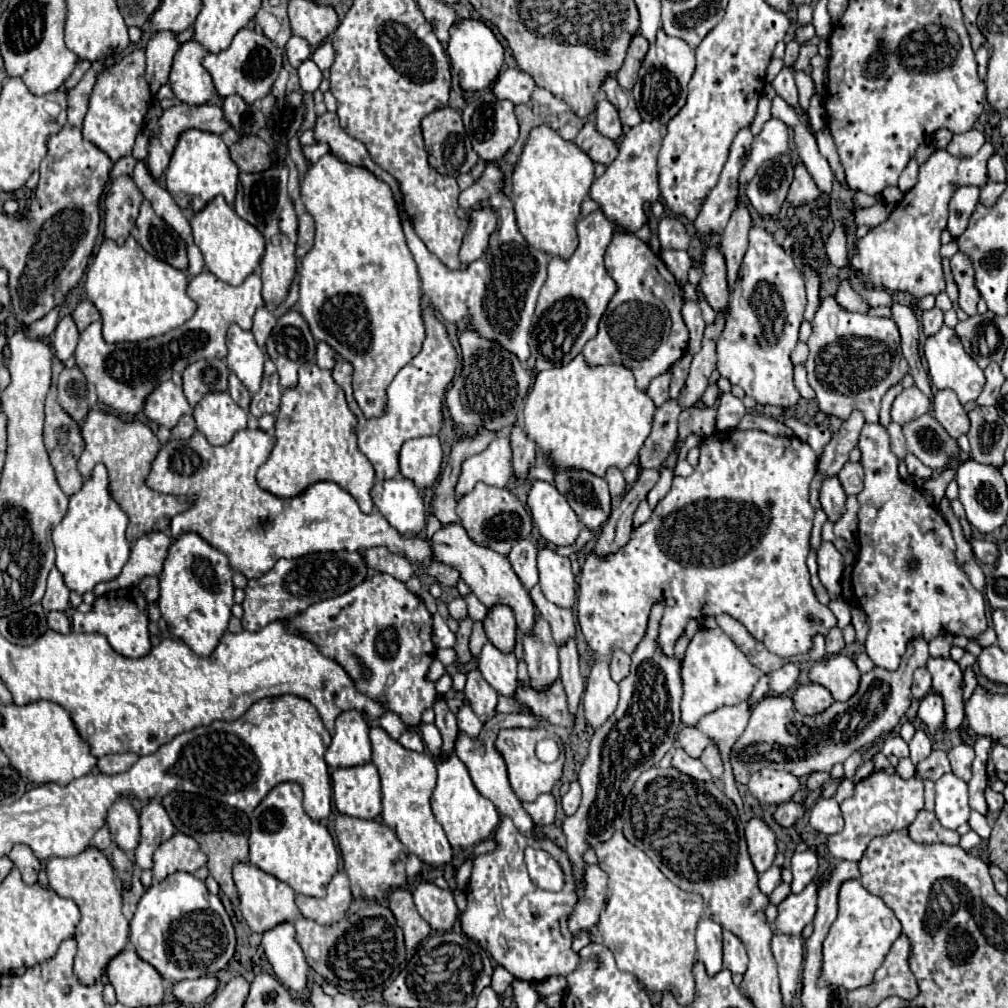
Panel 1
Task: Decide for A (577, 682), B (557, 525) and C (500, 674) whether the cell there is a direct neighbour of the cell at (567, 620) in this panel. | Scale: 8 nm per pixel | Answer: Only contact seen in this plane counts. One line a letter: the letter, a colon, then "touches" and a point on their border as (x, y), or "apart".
A: touches (566, 642)
B: apart
C: apart

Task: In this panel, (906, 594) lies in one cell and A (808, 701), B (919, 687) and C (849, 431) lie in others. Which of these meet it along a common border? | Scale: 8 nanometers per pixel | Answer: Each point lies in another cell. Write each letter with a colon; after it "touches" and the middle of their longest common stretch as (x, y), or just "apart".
A: apart
B: apart
C: touches (860, 434)

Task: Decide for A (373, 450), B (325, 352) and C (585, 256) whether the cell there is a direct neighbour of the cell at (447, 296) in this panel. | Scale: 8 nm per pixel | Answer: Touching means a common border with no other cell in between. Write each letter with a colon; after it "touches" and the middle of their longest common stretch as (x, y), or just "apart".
A: touches (436, 313)
B: apart
C: touches (535, 307)

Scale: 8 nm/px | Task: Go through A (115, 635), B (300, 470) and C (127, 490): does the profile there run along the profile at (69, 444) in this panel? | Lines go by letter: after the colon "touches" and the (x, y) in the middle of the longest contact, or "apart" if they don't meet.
A: apart
B: apart
C: touches (81, 453)

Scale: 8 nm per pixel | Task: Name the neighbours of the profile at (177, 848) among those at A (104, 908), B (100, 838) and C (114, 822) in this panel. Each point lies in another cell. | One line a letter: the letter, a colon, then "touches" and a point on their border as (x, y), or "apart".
A: apart
B: apart
C: apart

